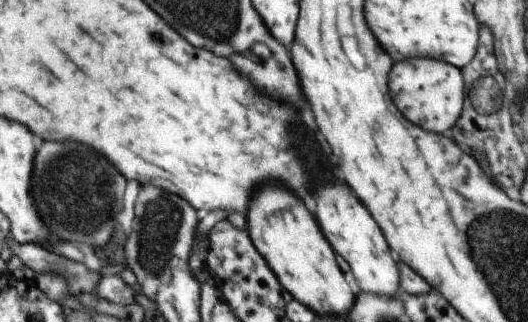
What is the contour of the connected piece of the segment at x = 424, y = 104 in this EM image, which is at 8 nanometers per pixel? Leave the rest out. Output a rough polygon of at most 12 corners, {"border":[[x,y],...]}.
{"border":[[411,57],[392,66],[396,106],[436,134],[464,102],[459,68]]}

